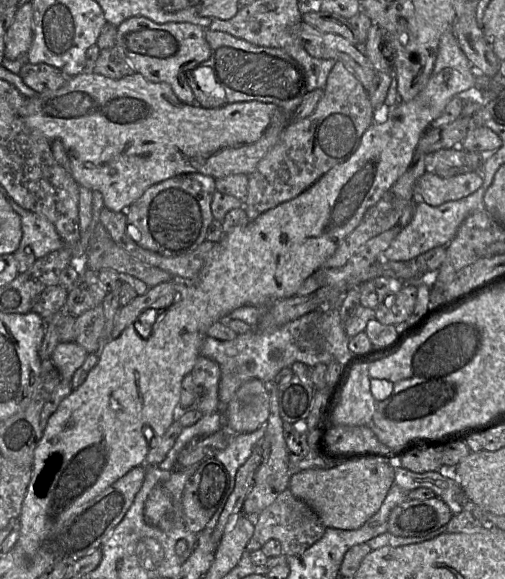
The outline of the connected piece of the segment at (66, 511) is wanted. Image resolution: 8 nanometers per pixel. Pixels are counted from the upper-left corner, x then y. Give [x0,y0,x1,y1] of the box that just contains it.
[16,29,485,555]

